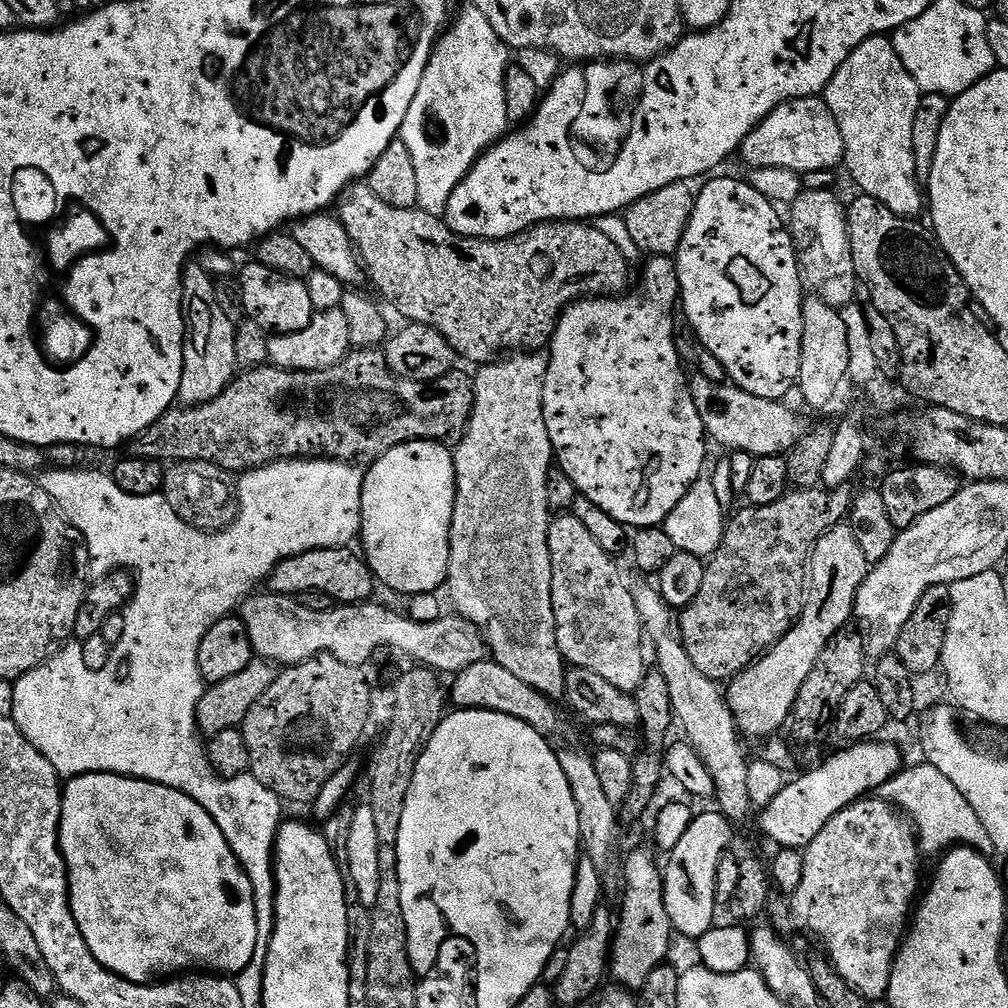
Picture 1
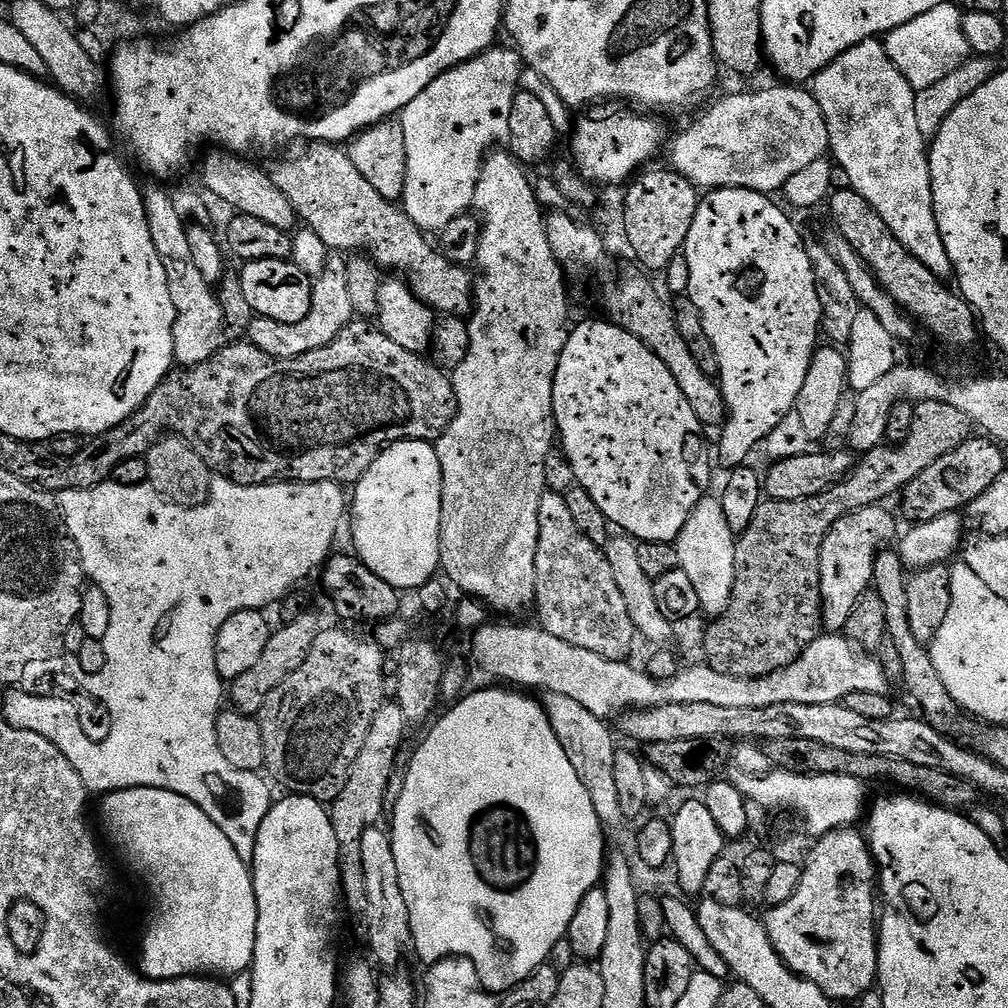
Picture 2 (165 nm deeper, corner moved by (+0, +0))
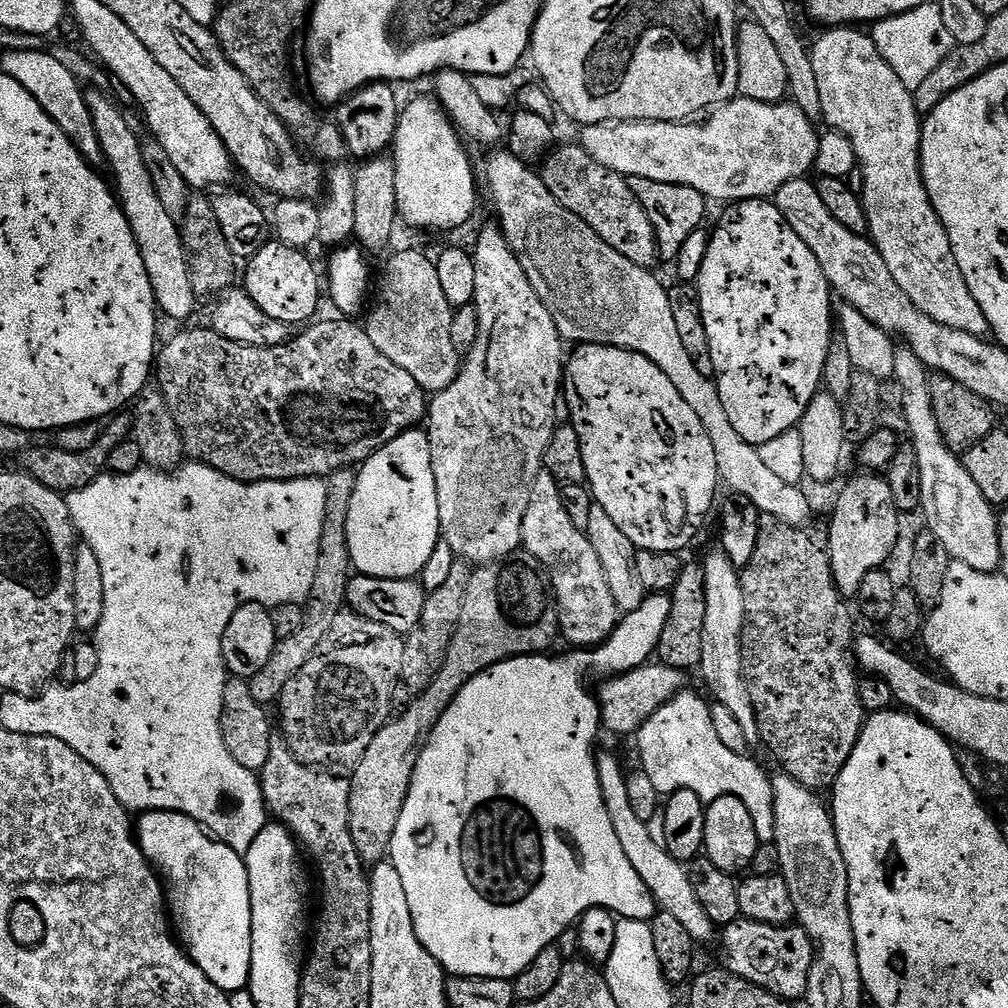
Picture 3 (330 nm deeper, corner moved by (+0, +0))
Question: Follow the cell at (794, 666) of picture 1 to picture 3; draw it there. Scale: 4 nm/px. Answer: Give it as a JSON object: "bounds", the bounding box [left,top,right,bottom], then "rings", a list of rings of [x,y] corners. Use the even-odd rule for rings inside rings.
{"bounds":[828,474,901,598],"rings":[[[859,474],[840,492],[832,521],[828,524],[828,560],[832,564],[832,577],[836,589],[845,598],[859,597],[866,574],[879,572],[892,556],[900,540],[901,513],[894,506],[887,479],[880,474]]]}

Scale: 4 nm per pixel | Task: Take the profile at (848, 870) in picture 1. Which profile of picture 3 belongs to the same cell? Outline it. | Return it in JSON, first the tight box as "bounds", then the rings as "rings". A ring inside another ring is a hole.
{"bounds":[723,918,814,1001],"rings":[[[743,918],[733,924],[723,925],[724,964],[734,975],[765,988],[770,994],[782,1000],[803,1001],[808,995],[808,974],[812,965],[814,949],[812,941],[799,926],[763,924]]]}

